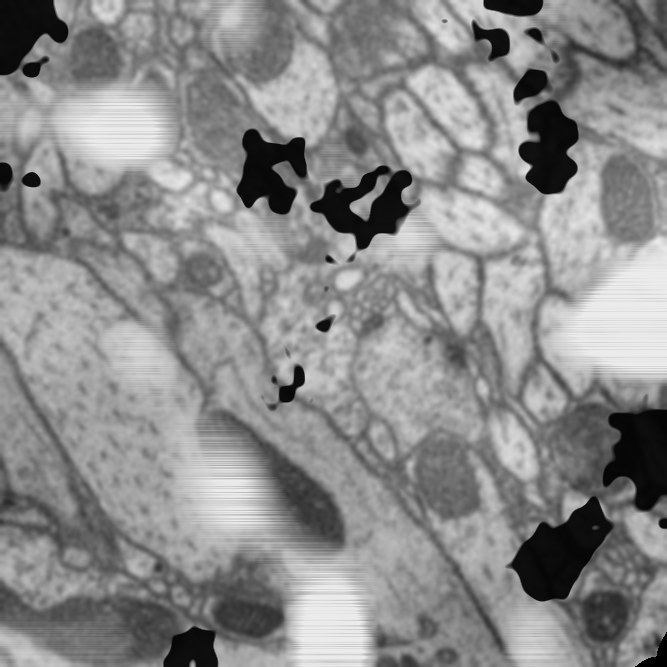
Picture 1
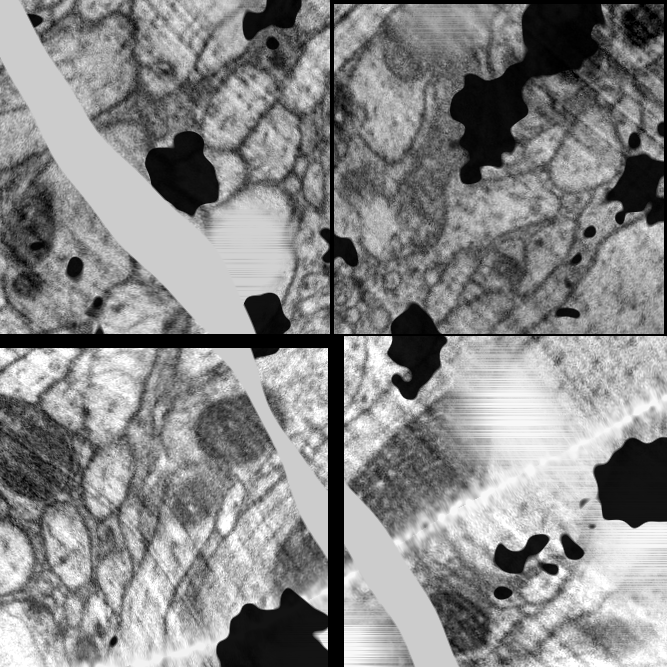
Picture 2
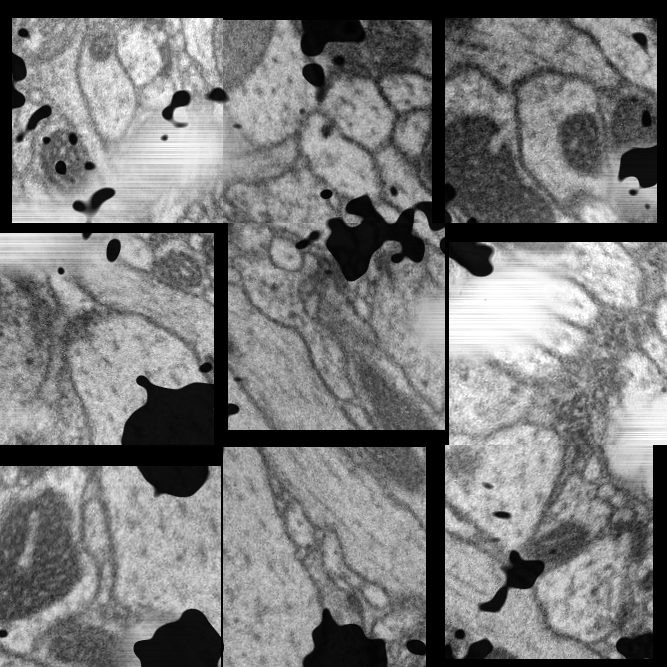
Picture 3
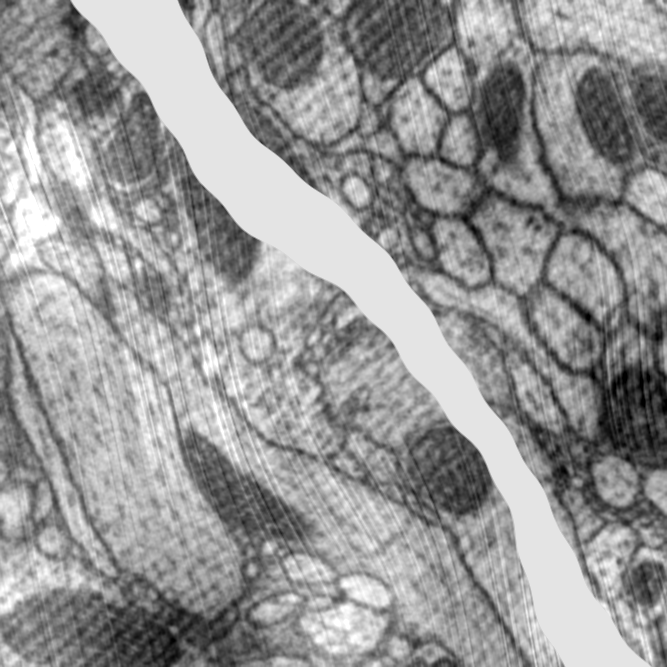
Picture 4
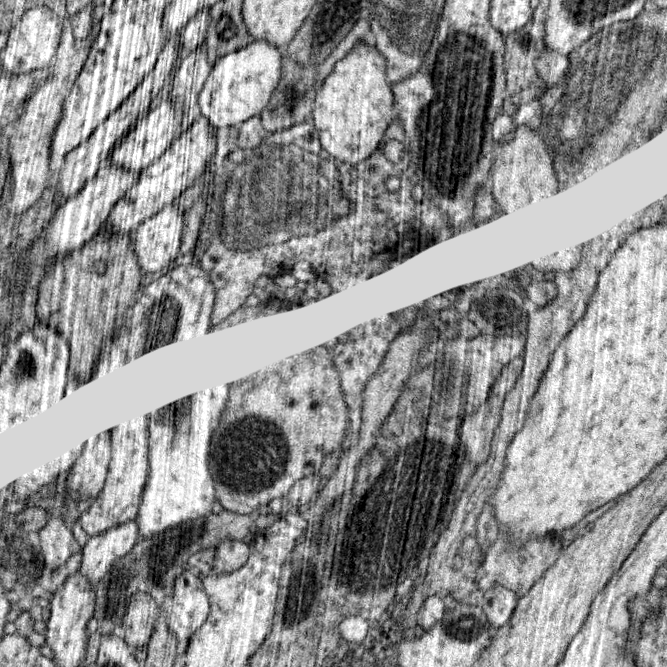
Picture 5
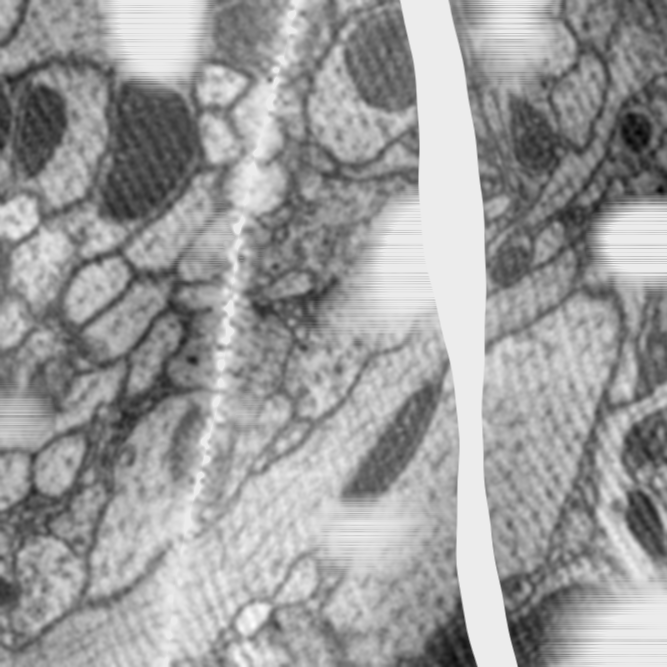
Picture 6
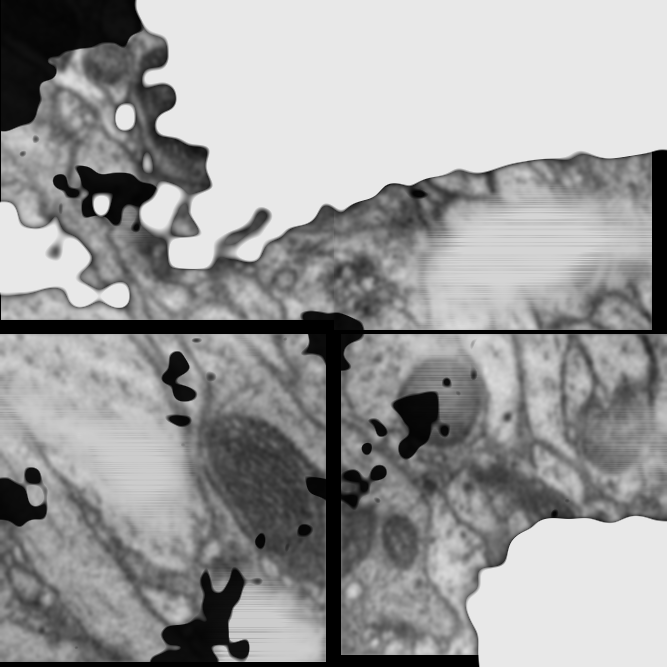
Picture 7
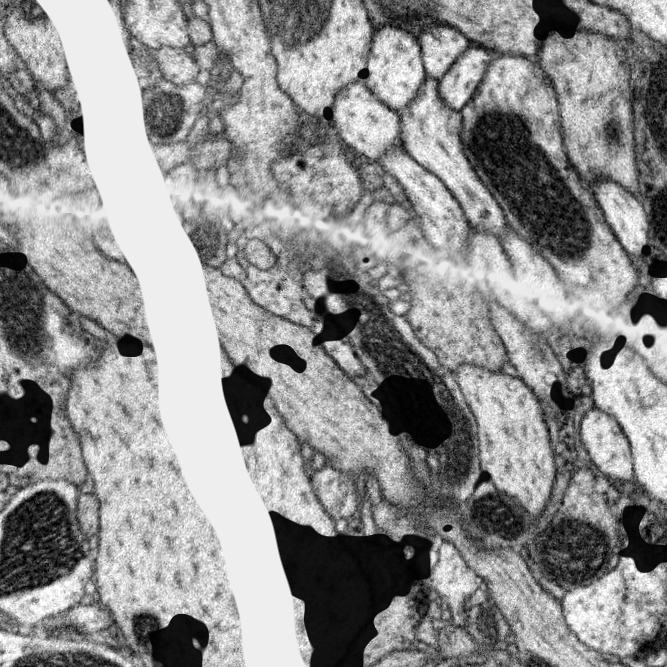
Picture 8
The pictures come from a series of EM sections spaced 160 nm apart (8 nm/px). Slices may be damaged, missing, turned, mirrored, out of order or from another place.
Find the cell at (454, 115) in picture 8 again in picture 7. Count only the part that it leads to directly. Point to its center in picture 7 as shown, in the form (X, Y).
(542, 344)

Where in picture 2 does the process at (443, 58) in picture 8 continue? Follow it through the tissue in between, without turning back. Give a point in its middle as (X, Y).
(250, 90)

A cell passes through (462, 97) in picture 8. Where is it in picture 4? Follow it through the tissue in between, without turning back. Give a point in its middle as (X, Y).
(457, 141)

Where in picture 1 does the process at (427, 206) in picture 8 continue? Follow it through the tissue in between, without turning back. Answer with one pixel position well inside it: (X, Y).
(456, 277)

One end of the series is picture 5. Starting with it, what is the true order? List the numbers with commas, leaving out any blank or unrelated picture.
5, 7, 2, 1, 4, 6, 3, 8

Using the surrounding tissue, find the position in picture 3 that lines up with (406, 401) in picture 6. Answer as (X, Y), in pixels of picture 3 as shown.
(251, 362)

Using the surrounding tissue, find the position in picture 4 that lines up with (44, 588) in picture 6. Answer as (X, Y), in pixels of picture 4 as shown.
(616, 572)

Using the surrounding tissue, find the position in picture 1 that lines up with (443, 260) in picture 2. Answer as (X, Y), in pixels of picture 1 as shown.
(269, 266)

